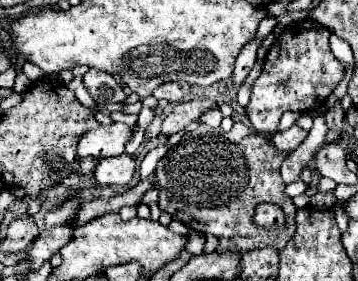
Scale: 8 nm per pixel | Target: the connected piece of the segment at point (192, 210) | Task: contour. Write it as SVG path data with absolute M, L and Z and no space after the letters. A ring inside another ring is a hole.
M235 122L233 130L223 132L199 124L195 130L185 134L179 144L171 146L167 154L157 162L153 172L155 182L151 188L159 190L161 212L171 214L175 220L187 224L191 230L201 234L215 234L219 238L219 252L243 256L257 248L273 248L281 252L289 238L295 236L295 206L289 196L283 194L285 184L281 180L281 162L285 152L277 152L263 134L257 134L251 126ZM271 202L283 208L287 216L285 230L265 230L253 224L255 206Z

